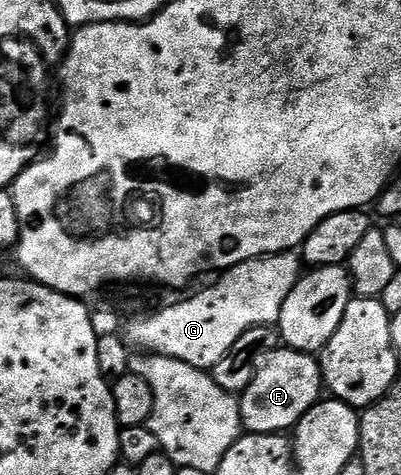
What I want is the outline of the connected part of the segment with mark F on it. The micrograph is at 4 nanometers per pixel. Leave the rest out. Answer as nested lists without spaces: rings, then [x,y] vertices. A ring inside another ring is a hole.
[[[279,347],[259,364],[252,383],[240,395],[242,427],[246,433],[280,433],[293,430],[300,418],[324,393],[322,367],[313,353]]]

